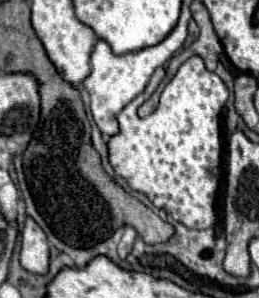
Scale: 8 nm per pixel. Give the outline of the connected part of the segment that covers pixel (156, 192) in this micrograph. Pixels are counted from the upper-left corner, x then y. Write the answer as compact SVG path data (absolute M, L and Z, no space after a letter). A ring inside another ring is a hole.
M192 56L166 84L156 110L146 118L138 118L138 106L150 98L162 78L164 68L156 68L144 92L118 114L120 130L108 140L108 160L132 190L146 194L156 208L172 214L176 222L194 230L210 228L216 224L214 196L222 150L220 114L228 100L228 88L214 72L206 70L200 56Z

